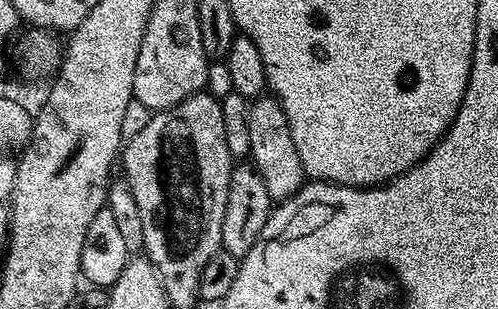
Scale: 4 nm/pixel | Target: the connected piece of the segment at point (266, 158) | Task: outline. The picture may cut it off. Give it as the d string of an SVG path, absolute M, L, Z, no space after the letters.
M269 93L252 100L248 108L251 129L248 158L262 177L267 193L273 201L290 199L297 190L305 186L307 176L303 169L303 161L299 161L299 153L295 150L295 140L291 137L287 113L283 113L283 105Z

